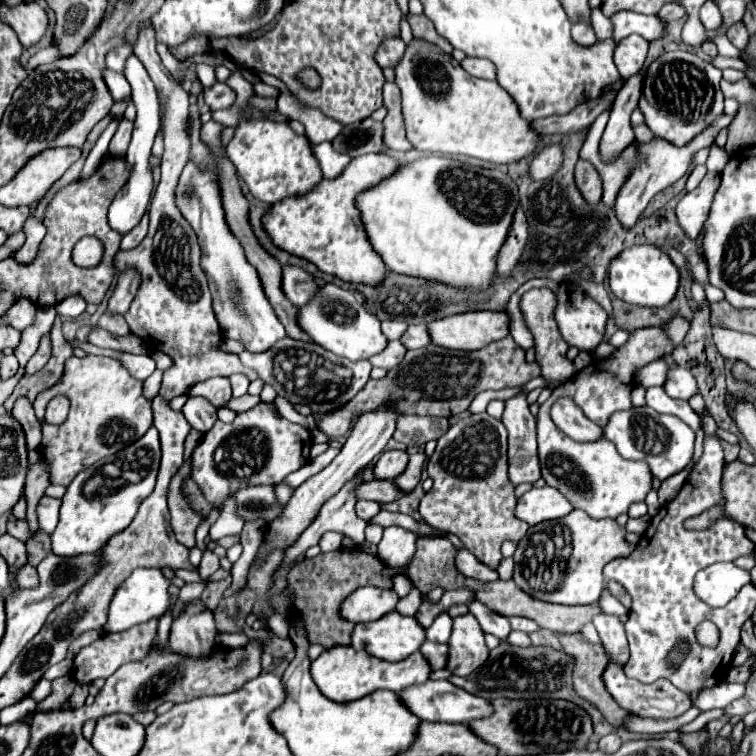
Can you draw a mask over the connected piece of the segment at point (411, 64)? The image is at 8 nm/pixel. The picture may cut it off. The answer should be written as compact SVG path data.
M413 40L407 46L403 60L395 68L395 74L397 74L395 84L401 90L407 138L415 150L447 156L463 154L491 164L513 164L531 156L541 142L539 132L531 128L531 120L521 116L519 106L515 104L515 100L511 100L511 94L507 94L507 90L499 82L469 76L453 56L445 54L441 48L425 40Z

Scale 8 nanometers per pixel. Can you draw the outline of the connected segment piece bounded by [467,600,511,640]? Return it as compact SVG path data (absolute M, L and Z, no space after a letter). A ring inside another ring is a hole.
M471 600L467 606L469 606L469 612L481 624L483 632L489 632L489 634L497 636L499 640L505 640L509 636L511 626L509 626L509 620L505 616L499 616L497 612L491 612L491 608L487 608L485 604L479 604L479 600Z

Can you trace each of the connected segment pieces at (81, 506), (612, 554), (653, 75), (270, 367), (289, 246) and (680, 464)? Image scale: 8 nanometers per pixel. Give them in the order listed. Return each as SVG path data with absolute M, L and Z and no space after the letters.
M151 426L147 430L147 434L143 438L139 438L137 442L133 442L131 446L127 446L125 450L117 452L115 456L103 458L99 460L95 466L85 468L83 472L79 472L75 476L75 480L67 486L67 492L63 496L63 504L61 504L61 518L59 524L55 528L55 532L51 534L51 548L55 554L59 556L79 556L85 552L95 552L99 550L113 534L125 530L131 520L137 514L139 504L153 492L155 488L155 478L157 478L157 470L159 470L159 460L161 460L161 446L159 446L159 432L155 426Z
M573 510L563 522L571 528L573 538L573 552L567 560L567 576L563 578L563 588L559 588L559 592L551 592L551 596L543 596L543 600L553 604L595 604L603 592L603 566L617 556L629 556L633 552L633 544L625 540L625 526L619 526L611 518L595 520L583 510Z
M685 50L661 54L647 70L643 96L639 100L639 108L645 114L645 122L651 132L679 146L687 144L687 140L693 140L699 132L703 132L703 128L711 126L711 122L723 114L725 98L719 82L721 70L697 54Z
M293 338L279 340L271 350L261 354L241 352L239 358L247 368L253 368L263 382L275 382L275 390L279 396L287 398L291 404L307 404L313 414L323 414L349 402L367 384L371 372L369 360L351 362L347 358L337 358L335 354L313 342Z
M387 154L357 156L339 178L323 180L309 194L275 204L263 216L263 226L281 250L305 258L319 270L335 274L345 282L375 286L387 274L387 266L367 240L367 232L359 220L359 210L355 208L355 196L367 188L373 188L379 180L387 180L387 176L393 176L399 168L401 164Z
M649 406L615 412L603 426L603 436L617 446L623 458L647 462L651 474L659 480L665 480L671 474L683 470L693 456L695 432L683 420L669 414L659 414Z

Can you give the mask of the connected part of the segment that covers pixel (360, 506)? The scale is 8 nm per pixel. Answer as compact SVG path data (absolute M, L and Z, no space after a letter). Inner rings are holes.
M359 500L357 502L357 516L361 520L371 520L379 510L381 510L381 506L377 502L371 502L371 500Z

